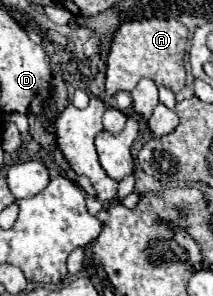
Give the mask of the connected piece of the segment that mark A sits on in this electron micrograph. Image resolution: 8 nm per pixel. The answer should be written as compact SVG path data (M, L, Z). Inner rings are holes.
M140 19L126 21L120 25L112 39L108 69L106 69L106 95L118 91L132 91L142 77L150 77L156 85L170 87L178 93L184 87L184 51L186 51L188 29L176 19Z

